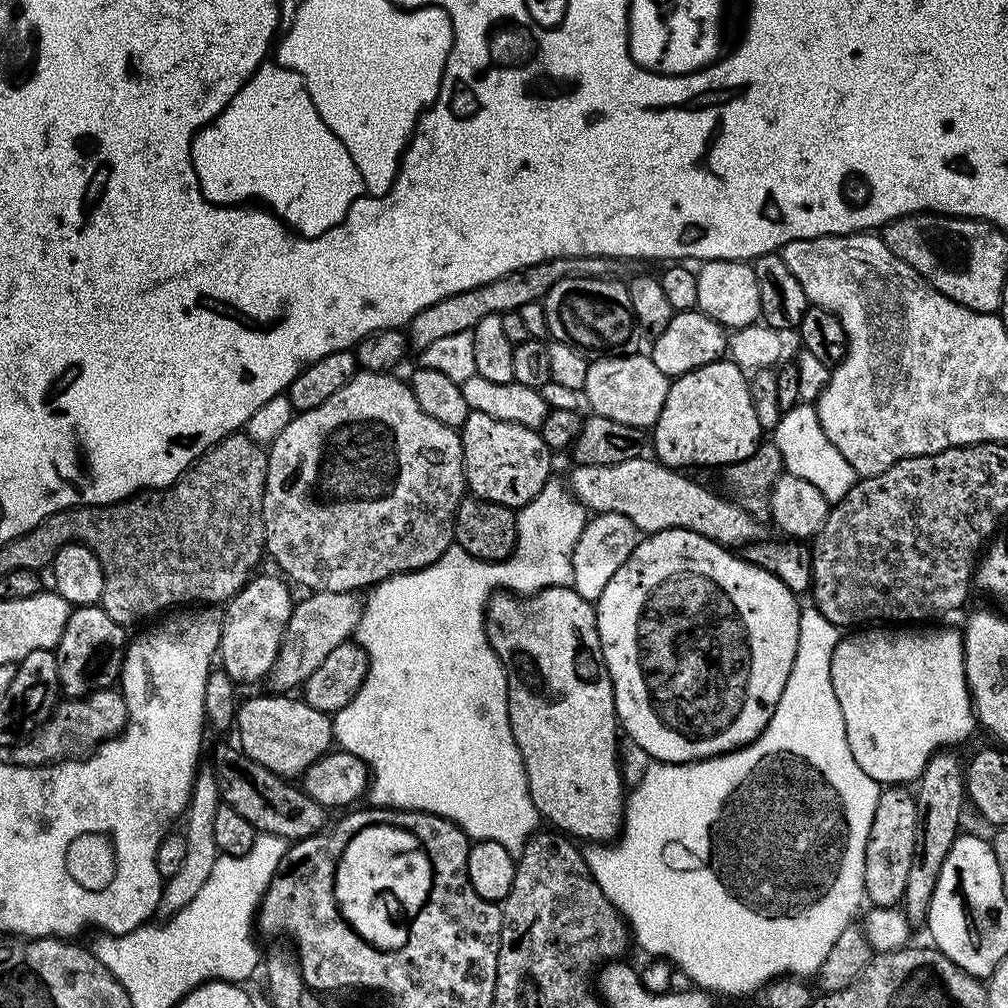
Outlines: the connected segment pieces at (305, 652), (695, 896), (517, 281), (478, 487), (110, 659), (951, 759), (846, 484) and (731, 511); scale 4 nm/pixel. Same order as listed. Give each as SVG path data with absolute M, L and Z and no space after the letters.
M312 592L305 596L308 596L305 600L295 601L290 622L284 631L284 641L280 643L280 653L276 655L274 666L266 677L267 683L272 683L271 691L276 694L299 689L310 678L310 674L322 666L330 650L353 639L359 619L362 618L364 600L357 593Z
M814 606L801 607L798 654L794 658L786 690L782 690L782 698L778 698L778 706L770 722L751 744L737 748L734 752L725 752L723 756L711 756L709 760L703 761L704 812L696 805L700 800L699 794L687 792L689 769L667 762L656 762L648 772L648 788L636 788L633 792L631 789L627 793L624 822L618 839L607 846L592 846L589 847L592 849L587 849L589 870L594 874L598 886L602 886L604 897L617 908L630 925L635 943L637 940L649 952L649 957L663 958L677 969L680 967L696 983L693 985L697 989L707 990L712 994L725 992L728 996L744 996L747 992L759 993L772 981L781 978L811 977L818 970L818 966L822 966L826 953L830 946L834 946L838 934L842 934L842 930L846 930L855 921L852 919L855 918L856 911L857 916L861 911L860 903L865 903L866 838L874 822L874 806L878 806L882 788L874 778L870 778L870 774L866 774L866 770L862 770L862 766L858 766L858 762L854 762L854 754L850 754L850 746L846 742L842 706L838 706L838 698L834 694L830 678L830 662L841 638L841 629L837 628L834 622L830 622L830 618L823 616Z
M563 256L557 260L543 260L525 268L514 270L502 278L494 278L494 282L486 282L482 286L474 286L470 290L462 290L445 300L434 302L422 309L407 329L406 335L411 347L417 353L426 350L430 342L449 334L470 332L482 318L487 316L503 316L506 312L518 312L526 302L543 301L544 295L558 282L567 276L603 276L611 277L613 261L607 256Z
M469 411L466 422L458 431L464 451L466 488L481 500L519 510L539 494L544 483L553 475L554 453L546 446L537 429Z
M94 604L76 606L69 611L66 630L54 649L58 662L58 678L63 695L85 698L93 692L111 689L119 681L126 647L125 625L114 622L103 607Z
M952 750L934 753L914 788L918 822L914 858L910 862L902 901L903 914L912 926L923 925L927 921L930 902L934 898L934 886L938 886L938 874L942 874L942 862L946 854L950 854L950 846L954 846L961 831L960 815L964 812L964 804L966 808L966 768L954 753Z
M799 403L787 409L781 415L778 426L774 429L774 442L782 454L782 462L787 475L803 478L815 486L818 494L830 502L846 498L846 494L856 485L858 479L854 466L838 454L838 446L826 438L826 430L818 422L818 412L811 403Z
M638 455L629 461L618 462L617 465L573 467L570 491L585 509L596 514L622 514L630 518L630 522L634 522L637 530L644 534L681 528L694 534L702 534L716 544L725 546L751 544L753 540L759 540L765 535L765 525L755 520L741 504L715 496L710 489L691 480L688 477L691 475L667 468L655 458L644 459L643 455Z

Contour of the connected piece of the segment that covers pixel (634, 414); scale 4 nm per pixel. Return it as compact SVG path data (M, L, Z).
M604 354L593 359L586 370L586 386L582 393L587 407L597 416L641 430L651 429L666 402L670 377L654 366L651 355Z

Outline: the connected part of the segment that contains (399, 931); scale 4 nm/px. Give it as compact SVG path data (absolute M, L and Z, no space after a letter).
M389 822L371 825L366 832L368 849L360 848L360 840L346 842L342 862L336 867L336 905L341 916L367 944L383 952L395 952L407 945L412 919L425 911L424 903L434 892L433 855L409 835L408 856L388 856L388 848L396 844L392 827Z

